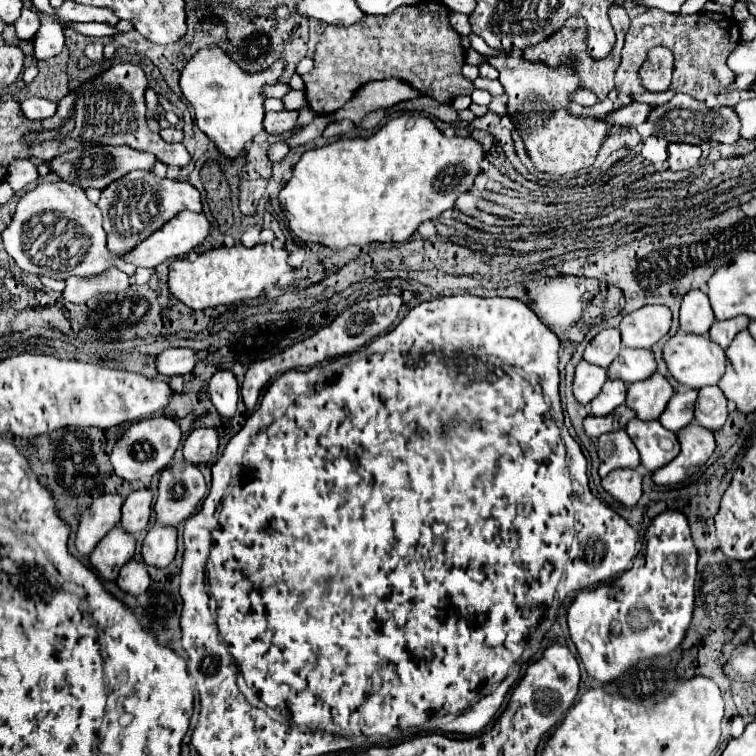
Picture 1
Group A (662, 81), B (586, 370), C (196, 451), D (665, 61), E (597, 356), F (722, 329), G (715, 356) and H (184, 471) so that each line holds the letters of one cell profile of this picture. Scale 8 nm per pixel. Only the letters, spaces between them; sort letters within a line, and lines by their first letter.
A D
B
C
E
F
G
H

